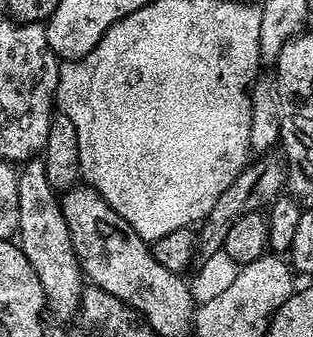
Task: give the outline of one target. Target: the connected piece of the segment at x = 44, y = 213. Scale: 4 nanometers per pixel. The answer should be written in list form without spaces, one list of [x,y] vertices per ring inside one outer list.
[[[29,159],[23,162],[18,173],[20,190],[20,227],[19,244],[24,257],[36,270],[40,286],[44,292],[44,304],[47,312],[53,313],[60,321],[68,321],[80,313],[80,300],[86,286],[86,278],[80,268],[80,259],[76,256],[66,219],[60,210],[57,190],[48,182],[44,171],[44,162]]]

